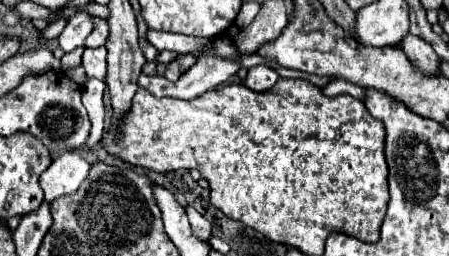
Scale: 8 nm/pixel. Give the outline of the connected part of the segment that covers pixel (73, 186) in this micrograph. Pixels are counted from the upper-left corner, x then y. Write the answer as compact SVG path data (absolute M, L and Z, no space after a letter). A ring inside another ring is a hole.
M60 153L52 165L40 175L40 187L44 189L44 199L50 203L62 195L78 191L80 183L86 179L90 165L76 153Z

